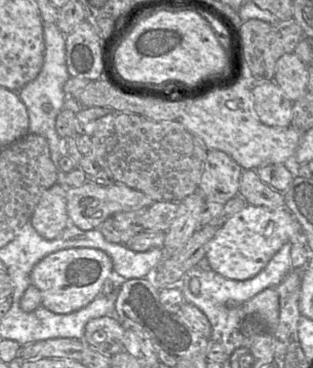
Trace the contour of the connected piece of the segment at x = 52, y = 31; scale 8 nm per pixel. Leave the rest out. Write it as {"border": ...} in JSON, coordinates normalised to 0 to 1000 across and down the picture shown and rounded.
{"border":[[[137,63],[137,87],[144,141],[134,188],[105,220],[83,228],[54,253],[86,293],[93,359],[128,367],[147,378],[157,394],[163,432],[185,470],[185,465],[192,465],[188,438],[198,427],[188,410],[188,386],[195,375],[176,351],[176,329],[185,310],[204,296],[211,255],[201,245],[201,234],[224,212],[208,158],[211,95],[192,87],[179,65],[160,63]]]}

